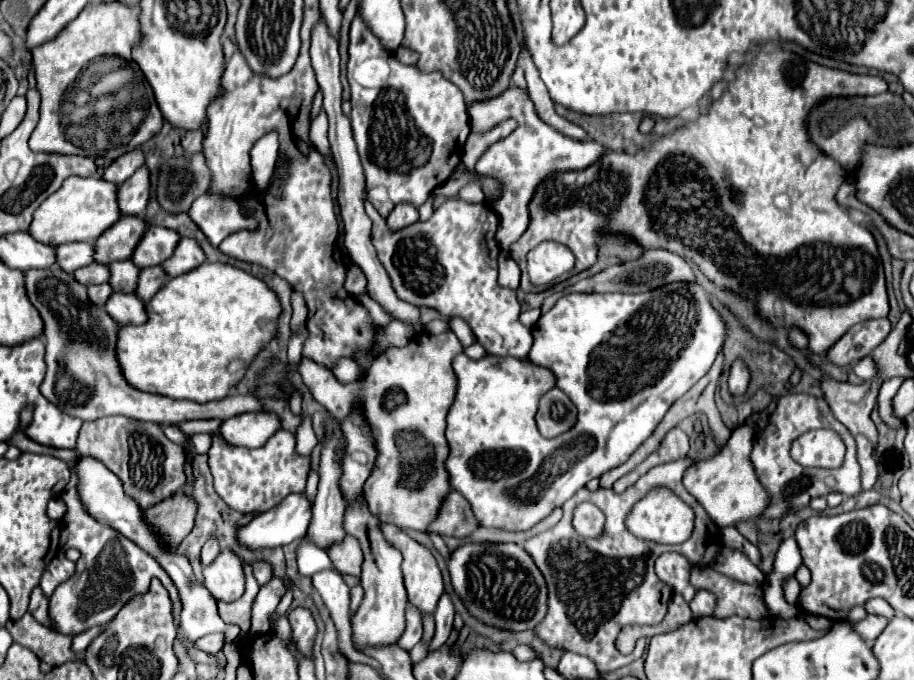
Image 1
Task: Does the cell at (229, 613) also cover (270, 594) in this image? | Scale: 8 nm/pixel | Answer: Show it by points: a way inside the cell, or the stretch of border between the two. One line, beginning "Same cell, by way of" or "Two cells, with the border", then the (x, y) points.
Two cells, with the border (250, 628), (252, 604), (254, 603), (254, 600), (256, 599), (256, 596), (258, 595), (258, 592), (260, 591), (261, 587)

